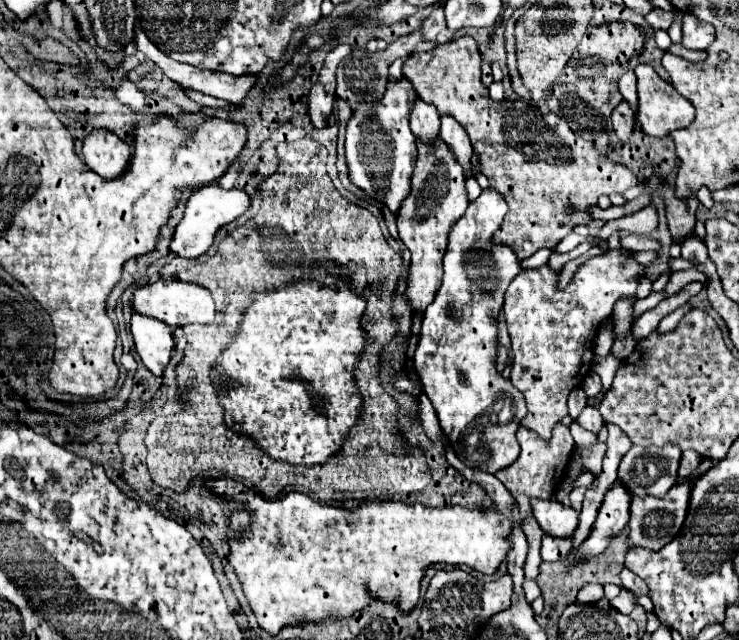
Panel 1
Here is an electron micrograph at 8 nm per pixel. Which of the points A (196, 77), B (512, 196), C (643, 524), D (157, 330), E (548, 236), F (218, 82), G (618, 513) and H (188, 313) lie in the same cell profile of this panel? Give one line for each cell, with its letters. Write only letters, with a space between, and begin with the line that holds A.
A F
B E
C
D
G
H

